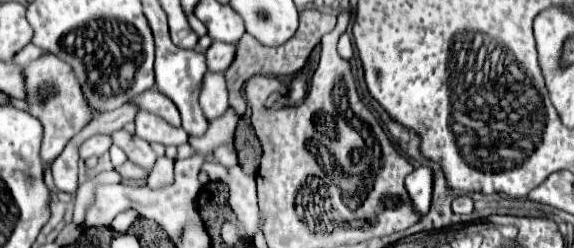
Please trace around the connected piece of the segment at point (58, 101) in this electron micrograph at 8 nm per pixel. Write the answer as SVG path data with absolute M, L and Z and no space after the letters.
M45 53L39 59L35 59L33 63L29 63L25 67L25 77L27 77L29 111L43 125L41 159L43 159L43 165L47 167L47 163L53 161L63 151L67 141L75 133L79 133L81 127L85 127L97 115L97 111L89 105L89 101L85 101L83 87L79 87L79 81L77 81L71 65L67 65L65 61L61 61L59 57L51 55L51 53Z

